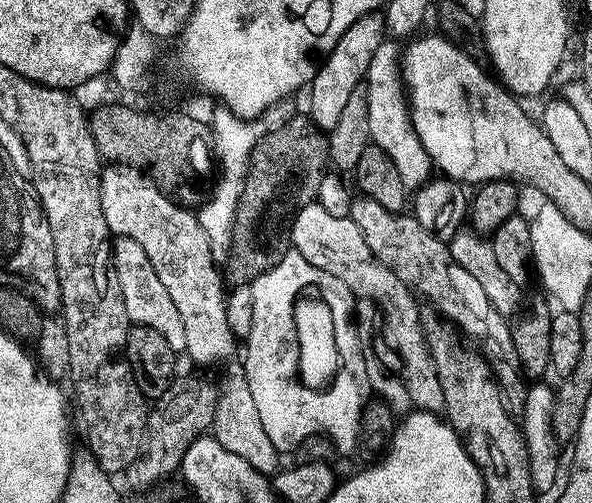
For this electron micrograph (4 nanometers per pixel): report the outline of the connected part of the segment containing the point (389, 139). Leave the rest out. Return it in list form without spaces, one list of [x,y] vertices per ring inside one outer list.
[[[384,39],[372,55],[364,78],[364,92],[368,103],[368,127],[370,140],[381,147],[392,159],[407,190],[421,187],[431,178],[433,161],[424,151],[410,118],[404,79],[400,66],[400,47],[395,40]]]

